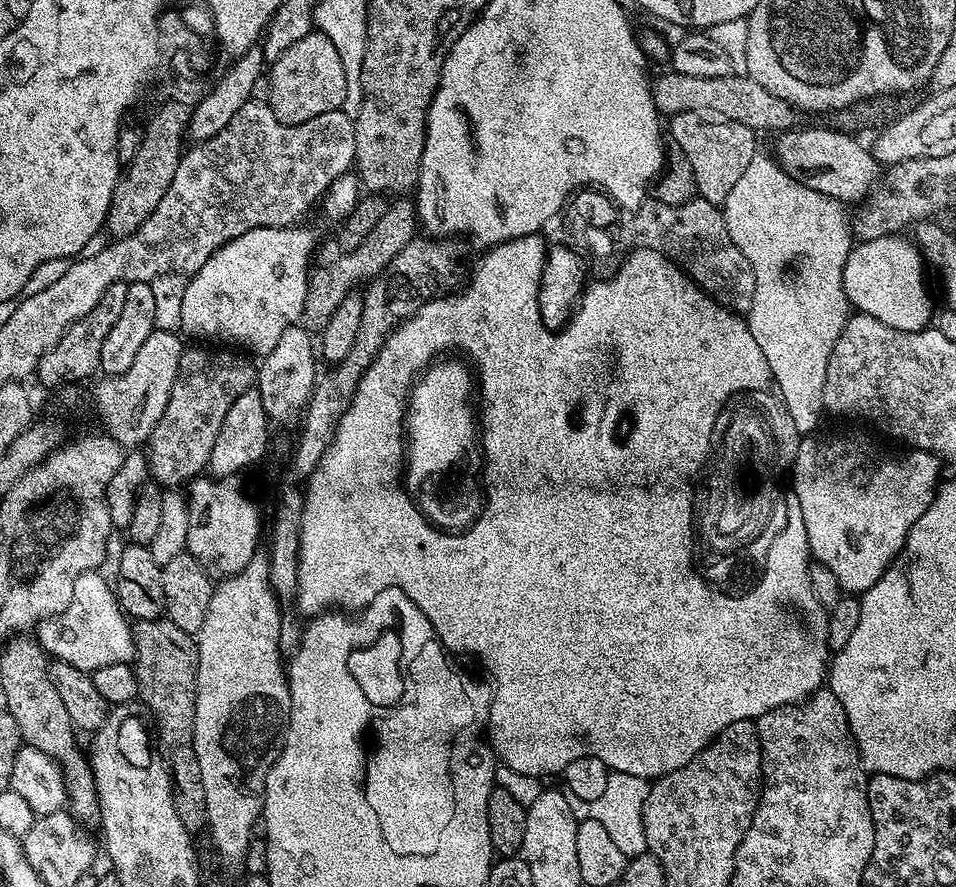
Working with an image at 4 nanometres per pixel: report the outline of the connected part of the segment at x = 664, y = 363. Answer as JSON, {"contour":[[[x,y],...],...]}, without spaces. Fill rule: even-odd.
{"contour":[[[537,234],[534,236],[523,236],[517,240],[505,240],[498,248],[498,252],[500,252],[500,264],[486,265],[484,268],[484,280],[480,276],[473,278],[472,284],[474,287],[480,288],[484,284],[484,316],[480,316],[480,300],[478,297],[451,294],[445,296],[443,299],[432,299],[421,303],[419,312],[412,313],[403,324],[399,324],[388,335],[386,342],[382,346],[382,350],[378,350],[374,362],[366,370],[366,374],[362,374],[362,378],[356,387],[356,392],[352,396],[352,401],[349,402],[348,408],[344,411],[342,418],[338,422],[336,432],[332,436],[332,441],[326,446],[319,464],[313,469],[311,476],[306,481],[306,487],[303,489],[304,509],[302,510],[302,518],[300,519],[300,557],[296,559],[296,591],[294,593],[294,601],[296,600],[297,610],[305,618],[311,618],[329,610],[352,610],[348,608],[363,610],[368,607],[368,601],[375,598],[377,594],[384,594],[389,590],[395,590],[397,593],[410,597],[428,615],[429,624],[436,630],[437,641],[443,644],[449,653],[473,652],[484,663],[485,670],[492,675],[492,680],[496,683],[496,689],[492,692],[492,713],[488,716],[489,722],[492,723],[490,743],[497,761],[505,768],[518,770],[518,774],[530,774],[539,778],[546,778],[546,776],[554,775],[555,772],[556,775],[563,774],[566,766],[570,766],[570,762],[589,756],[590,758],[598,758],[613,773],[621,772],[622,774],[634,774],[635,776],[643,776],[645,778],[659,778],[670,774],[674,770],[682,770],[682,766],[686,766],[686,762],[693,760],[703,748],[713,743],[720,733],[726,731],[734,722],[742,722],[743,720],[755,721],[757,716],[766,714],[775,708],[785,708],[788,704],[798,704],[801,700],[808,699],[813,692],[818,692],[821,688],[825,687],[826,677],[830,672],[830,649],[828,647],[829,609],[820,597],[817,596],[816,588],[810,582],[810,553],[808,550],[808,539],[806,538],[806,522],[802,522],[802,506],[798,506],[796,500],[790,502],[788,532],[784,532],[784,536],[780,536],[780,540],[776,540],[776,545],[772,547],[772,557],[770,557],[770,562],[766,566],[766,575],[762,577],[762,582],[758,582],[758,586],[754,589],[754,594],[749,594],[741,604],[736,600],[727,600],[726,597],[719,596],[717,592],[708,592],[708,588],[704,588],[704,584],[700,584],[700,580],[696,580],[696,576],[692,576],[692,568],[688,568],[688,476],[692,476],[692,472],[696,472],[696,464],[700,464],[700,460],[704,457],[704,452],[708,448],[708,428],[712,428],[712,416],[716,416],[716,408],[720,408],[720,400],[724,400],[724,396],[728,396],[728,392],[731,393],[735,389],[743,389],[756,393],[759,385],[769,385],[772,378],[766,366],[766,358],[762,355],[758,342],[754,342],[754,334],[750,334],[750,326],[747,319],[743,315],[732,312],[729,308],[724,308],[718,301],[712,299],[711,296],[707,296],[678,265],[672,260],[668,260],[662,253],[656,252],[652,248],[640,246],[637,247],[637,252],[613,276],[608,276],[605,280],[596,280],[594,282],[592,280],[581,293],[579,303],[576,305],[575,311],[569,318],[568,323],[560,331],[552,331],[547,329],[543,325],[543,322],[540,321],[538,308],[540,275],[543,272],[546,251],[546,243],[544,244],[542,237],[543,235]],[[447,348],[461,348],[476,363],[474,372],[478,377],[478,404],[480,408],[481,406],[484,407],[484,414],[482,410],[482,452],[484,448],[484,460],[488,463],[484,468],[484,476],[488,479],[488,488],[486,486],[486,503],[483,507],[483,512],[477,517],[471,527],[461,531],[459,534],[449,534],[447,531],[437,530],[433,527],[427,518],[415,508],[414,502],[411,501],[402,483],[402,469],[405,467],[404,419],[409,392],[411,392],[413,384],[421,373],[440,356],[438,355],[439,352],[444,352]],[[556,580],[644,580],[644,588],[556,588]]]}

